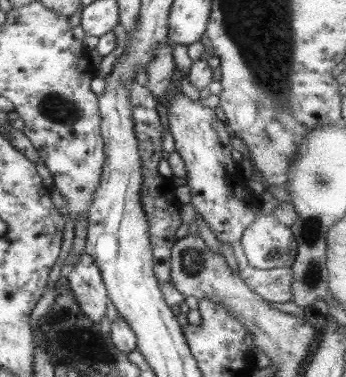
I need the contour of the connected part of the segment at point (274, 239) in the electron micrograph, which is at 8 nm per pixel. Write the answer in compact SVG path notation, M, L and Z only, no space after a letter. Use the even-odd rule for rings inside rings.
M272 214L258 215L251 226L243 232L241 245L249 265L261 270L290 269L298 255L298 244L291 228L283 226Z

